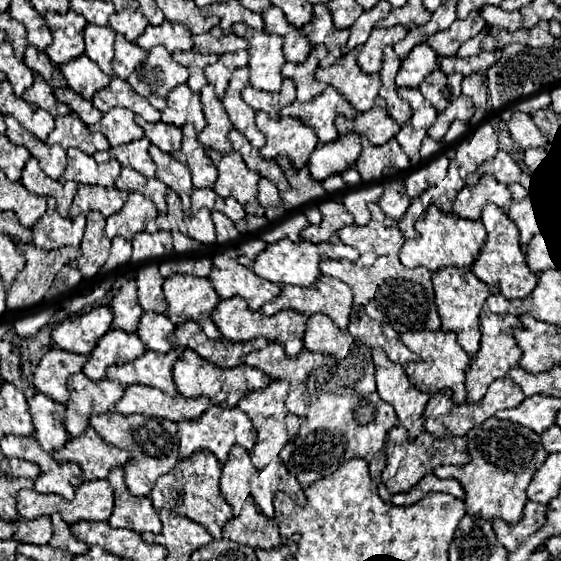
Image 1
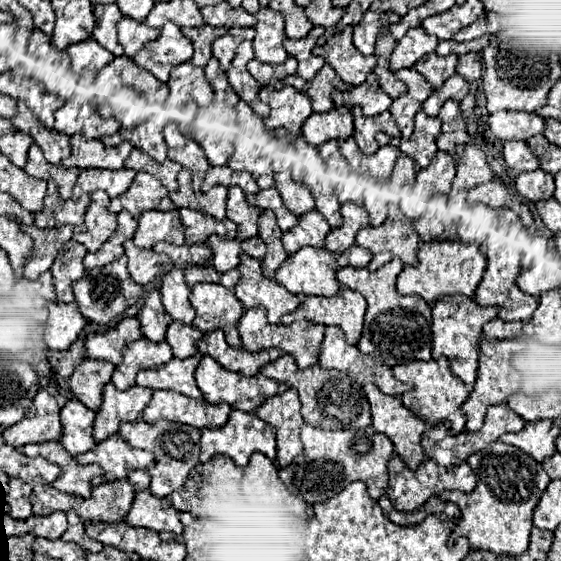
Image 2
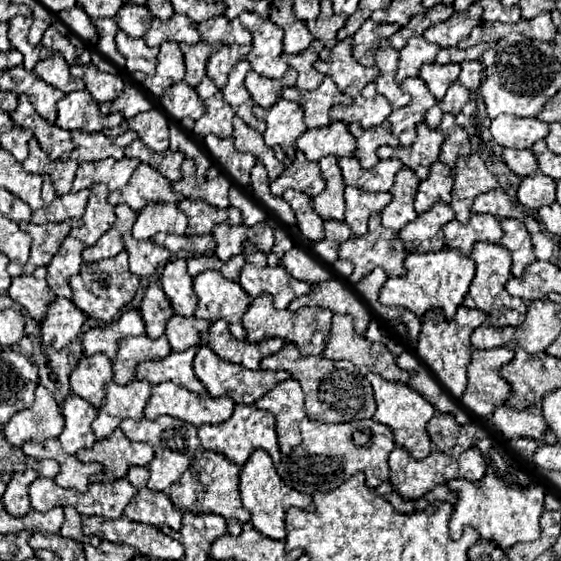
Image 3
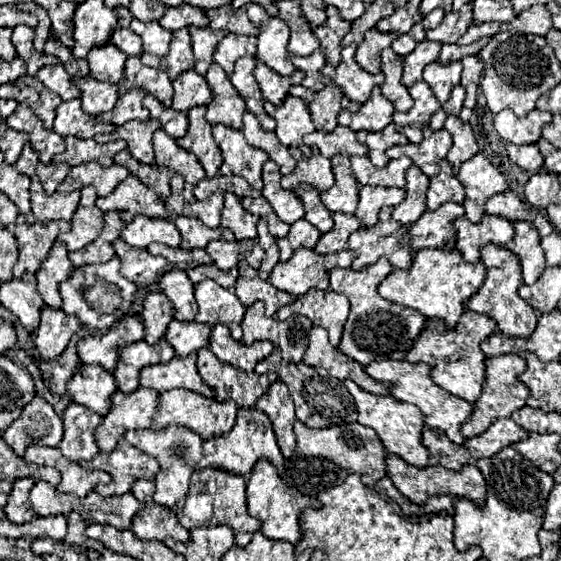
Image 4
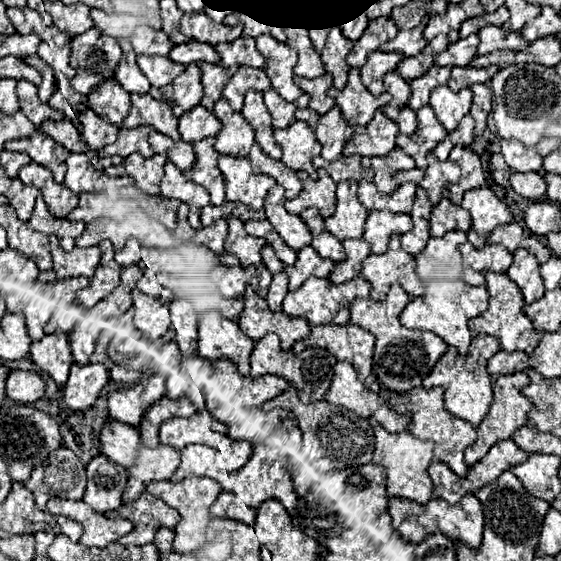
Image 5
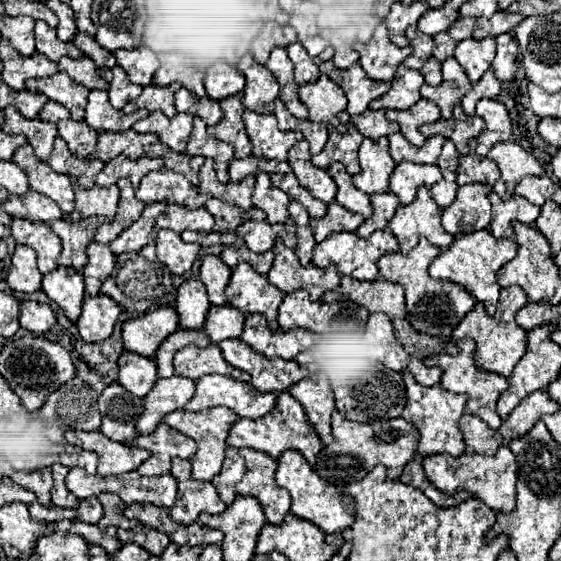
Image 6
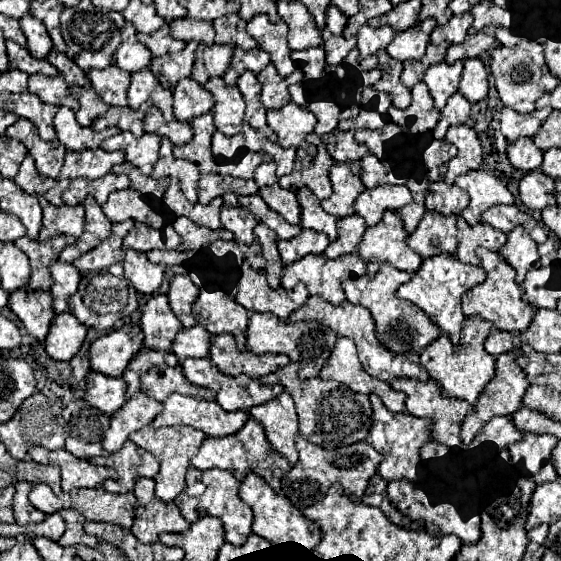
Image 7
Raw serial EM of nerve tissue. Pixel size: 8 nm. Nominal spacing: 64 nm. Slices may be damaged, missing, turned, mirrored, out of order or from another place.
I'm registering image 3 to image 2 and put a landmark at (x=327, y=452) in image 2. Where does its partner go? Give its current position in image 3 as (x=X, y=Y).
(x=328, y=442)

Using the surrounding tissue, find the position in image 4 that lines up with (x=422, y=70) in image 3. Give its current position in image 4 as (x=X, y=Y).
(x=424, y=70)

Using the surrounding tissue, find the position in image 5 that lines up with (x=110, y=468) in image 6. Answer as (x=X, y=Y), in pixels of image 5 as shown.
(x=96, y=539)

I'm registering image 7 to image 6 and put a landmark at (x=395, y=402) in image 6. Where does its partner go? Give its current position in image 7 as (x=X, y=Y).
(x=358, y=423)

